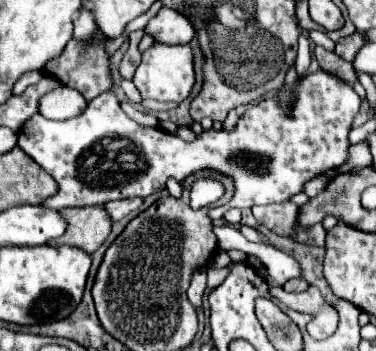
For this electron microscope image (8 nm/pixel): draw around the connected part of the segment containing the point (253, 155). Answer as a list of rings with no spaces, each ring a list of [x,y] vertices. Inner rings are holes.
[[[319,70],[315,74],[305,74],[299,78],[295,90],[291,92],[291,108],[283,108],[277,100],[277,94],[267,94],[259,104],[245,110],[237,120],[233,130],[205,130],[191,142],[177,138],[175,134],[165,132],[163,128],[147,128],[131,120],[119,104],[119,98],[113,92],[103,92],[87,104],[87,110],[71,120],[53,122],[35,114],[18,132],[17,145],[57,182],[59,190],[55,196],[47,198],[43,206],[63,210],[71,206],[91,206],[107,204],[119,198],[131,196],[149,196],[165,188],[169,178],[183,182],[187,176],[199,170],[213,170],[233,178],[235,194],[229,202],[233,208],[253,208],[263,204],[281,204],[291,200],[295,194],[303,192],[303,186],[321,176],[327,170],[343,166],[349,158],[349,130],[355,114],[359,112],[359,96],[355,90],[337,80],[337,76]]]

